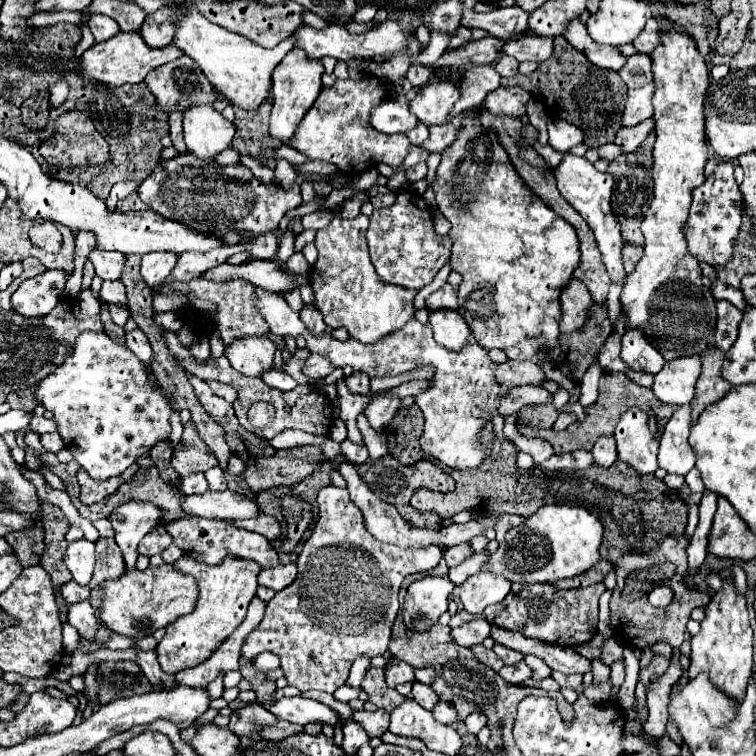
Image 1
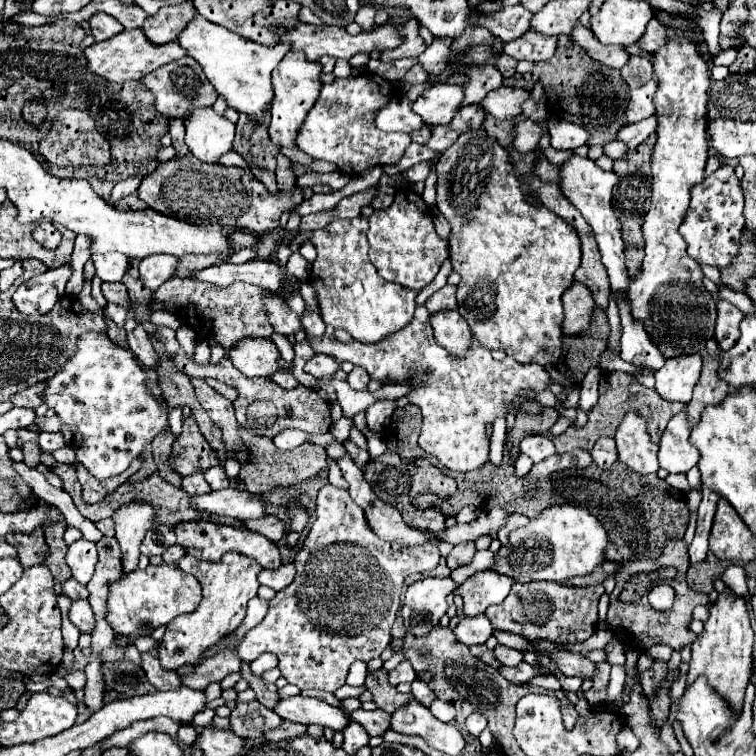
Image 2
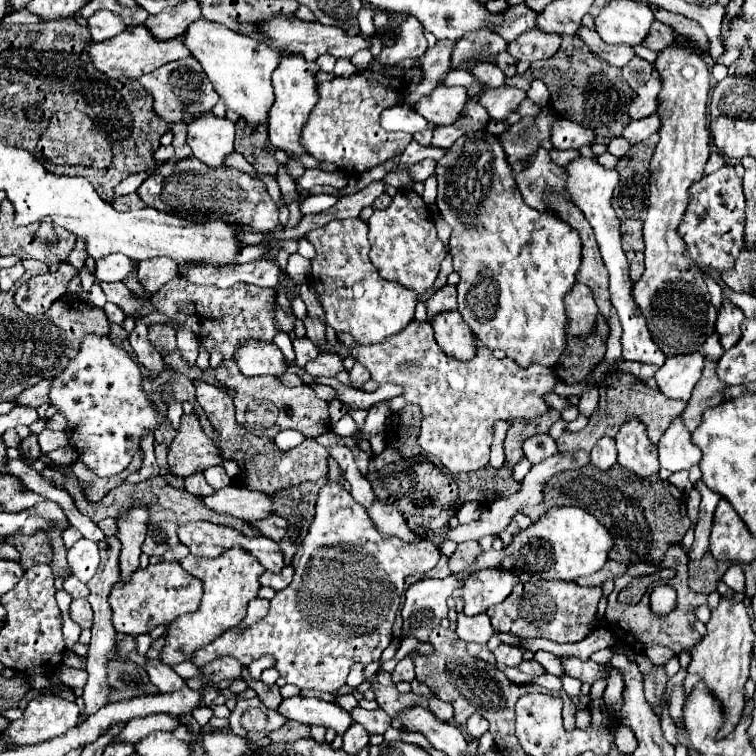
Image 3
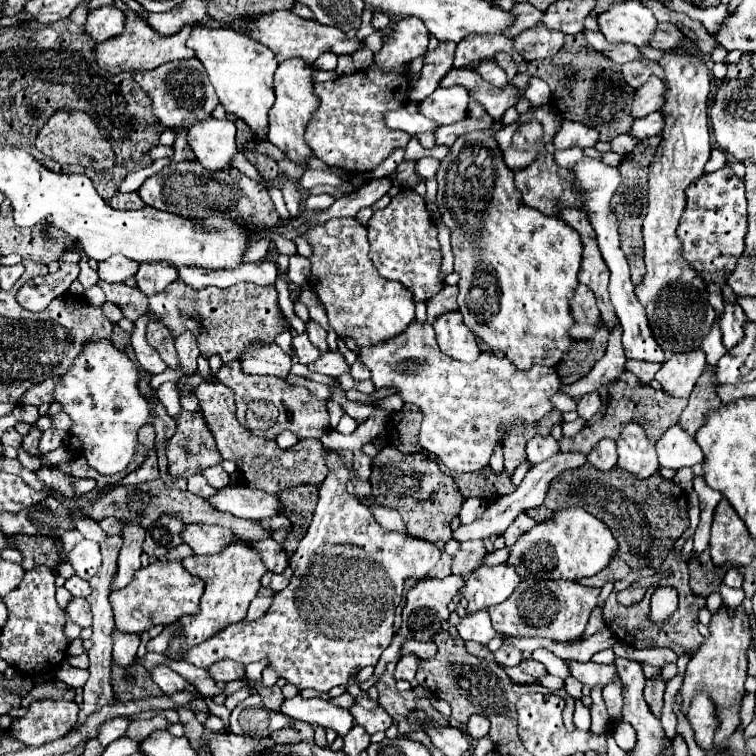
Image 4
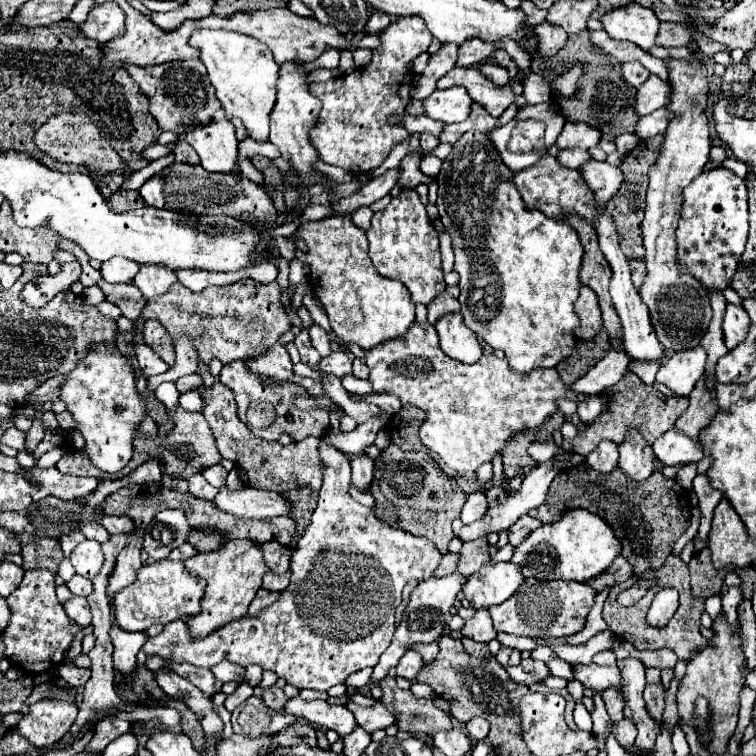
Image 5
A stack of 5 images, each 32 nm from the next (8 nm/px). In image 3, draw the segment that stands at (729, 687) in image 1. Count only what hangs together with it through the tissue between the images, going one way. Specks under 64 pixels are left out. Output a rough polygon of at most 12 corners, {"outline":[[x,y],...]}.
{"outline":[[724,596],[692,650],[684,692],[704,680],[724,704],[726,736],[742,718],[754,632]]}

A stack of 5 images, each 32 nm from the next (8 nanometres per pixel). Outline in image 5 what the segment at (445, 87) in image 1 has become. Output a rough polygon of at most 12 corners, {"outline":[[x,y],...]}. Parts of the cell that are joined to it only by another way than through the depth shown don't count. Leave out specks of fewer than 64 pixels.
{"outline":[[466,88],[434,90],[424,114],[444,124],[468,118],[472,100]]}

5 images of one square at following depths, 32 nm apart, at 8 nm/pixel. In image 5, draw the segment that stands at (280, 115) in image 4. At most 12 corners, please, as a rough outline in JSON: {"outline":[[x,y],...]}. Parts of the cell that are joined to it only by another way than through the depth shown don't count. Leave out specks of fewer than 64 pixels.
{"outline":[[284,62],[270,112],[270,142],[300,180],[318,152],[308,130],[320,100],[302,62]]}

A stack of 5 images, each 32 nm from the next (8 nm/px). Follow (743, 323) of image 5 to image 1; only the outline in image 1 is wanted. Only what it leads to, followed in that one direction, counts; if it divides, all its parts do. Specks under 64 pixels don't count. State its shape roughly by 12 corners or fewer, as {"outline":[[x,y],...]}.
{"outline":[[716,302],[716,346],[730,350],[738,338],[742,312],[730,302]]}

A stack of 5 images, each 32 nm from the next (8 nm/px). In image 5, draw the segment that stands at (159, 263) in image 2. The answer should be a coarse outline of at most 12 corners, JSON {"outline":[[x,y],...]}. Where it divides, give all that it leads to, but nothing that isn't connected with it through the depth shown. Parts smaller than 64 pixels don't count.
{"outline":[[140,266],[134,284],[146,298],[160,296],[176,282],[166,266]]}

